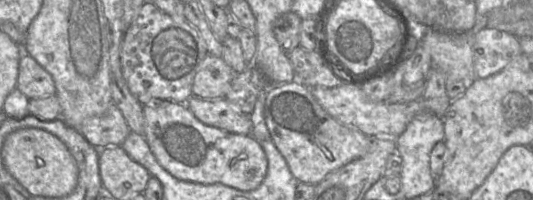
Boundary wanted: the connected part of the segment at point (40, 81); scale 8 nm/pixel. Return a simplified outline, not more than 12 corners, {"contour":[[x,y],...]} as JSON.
{"contour":[[23,49],[16,88],[29,99],[55,95],[52,76]]}

